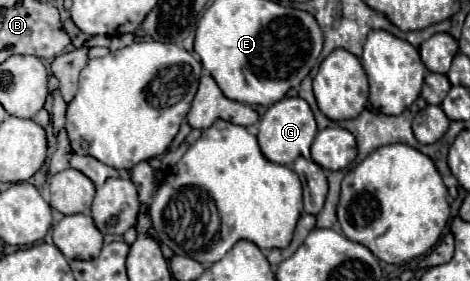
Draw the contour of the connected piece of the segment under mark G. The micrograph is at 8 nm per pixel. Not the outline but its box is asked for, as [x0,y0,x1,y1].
[258,97,316,165]

